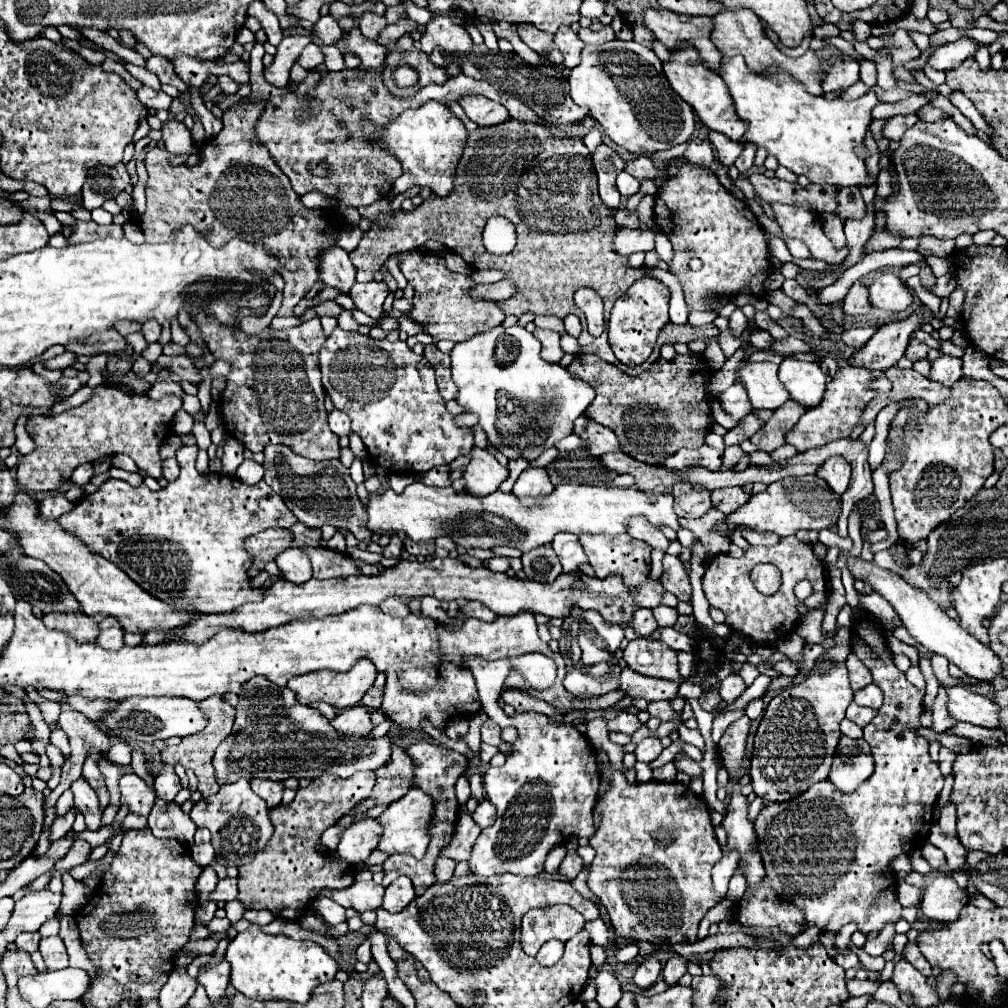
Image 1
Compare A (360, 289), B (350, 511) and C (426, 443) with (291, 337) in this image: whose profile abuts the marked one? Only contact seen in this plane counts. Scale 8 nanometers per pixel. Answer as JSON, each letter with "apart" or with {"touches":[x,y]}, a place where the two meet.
{"A":"apart","B":{"touches":[298,454]},"C":{"touches":[319,366]}}

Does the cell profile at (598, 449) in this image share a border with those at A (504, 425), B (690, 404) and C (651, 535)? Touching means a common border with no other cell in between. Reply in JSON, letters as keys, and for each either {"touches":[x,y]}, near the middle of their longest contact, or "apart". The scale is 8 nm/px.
{"A":{"touches":[575,420]},"B":{"touches":[605,426]},"C":"apart"}

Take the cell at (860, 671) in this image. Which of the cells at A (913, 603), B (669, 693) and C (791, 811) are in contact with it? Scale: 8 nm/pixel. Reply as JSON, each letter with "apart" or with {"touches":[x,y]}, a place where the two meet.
{"A":"apart","B":"apart","C":{"touches":[864,664]}}

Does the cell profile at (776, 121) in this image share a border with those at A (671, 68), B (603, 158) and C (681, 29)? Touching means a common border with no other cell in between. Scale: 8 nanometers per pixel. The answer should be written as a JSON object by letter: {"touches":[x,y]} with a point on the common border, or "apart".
{"A":{"touches":[734,106]},"B":"apart","C":{"touches":[721,66]}}

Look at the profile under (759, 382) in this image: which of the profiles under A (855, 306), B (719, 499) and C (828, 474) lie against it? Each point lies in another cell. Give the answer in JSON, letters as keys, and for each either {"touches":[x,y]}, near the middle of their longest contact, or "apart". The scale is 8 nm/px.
{"A":"apart","B":"apart","C":"apart"}

